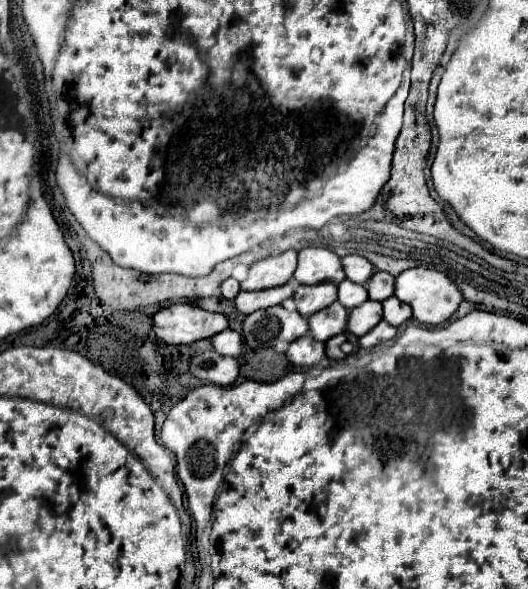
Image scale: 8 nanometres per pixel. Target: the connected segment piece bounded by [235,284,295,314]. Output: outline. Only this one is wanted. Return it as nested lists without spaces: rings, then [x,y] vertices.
[[[283,284],[277,288],[265,288],[265,290],[255,290],[255,292],[239,292],[235,298],[235,306],[239,312],[243,314],[251,314],[255,310],[261,308],[271,308],[281,304],[283,300],[293,296],[293,286],[291,284]]]

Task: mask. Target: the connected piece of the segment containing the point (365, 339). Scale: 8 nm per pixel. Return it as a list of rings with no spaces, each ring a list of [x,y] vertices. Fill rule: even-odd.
[[[381,320],[373,330],[369,330],[365,336],[359,338],[359,344],[363,348],[373,348],[375,344],[381,344],[381,342],[387,342],[387,340],[393,340],[397,334],[397,328],[387,324],[385,320]]]

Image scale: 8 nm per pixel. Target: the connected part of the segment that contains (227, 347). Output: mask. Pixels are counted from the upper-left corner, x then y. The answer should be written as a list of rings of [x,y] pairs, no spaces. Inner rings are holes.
[[[227,328],[211,338],[213,348],[223,356],[239,356],[243,352],[243,338],[239,332]]]

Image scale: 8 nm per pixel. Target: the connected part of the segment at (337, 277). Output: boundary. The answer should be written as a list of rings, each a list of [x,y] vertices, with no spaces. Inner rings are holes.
[[[303,248],[299,252],[299,266],[293,274],[299,284],[339,284],[345,280],[341,258],[327,248]]]

